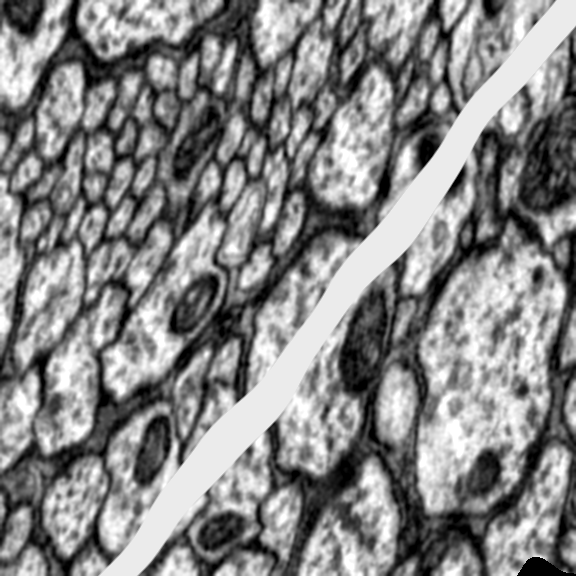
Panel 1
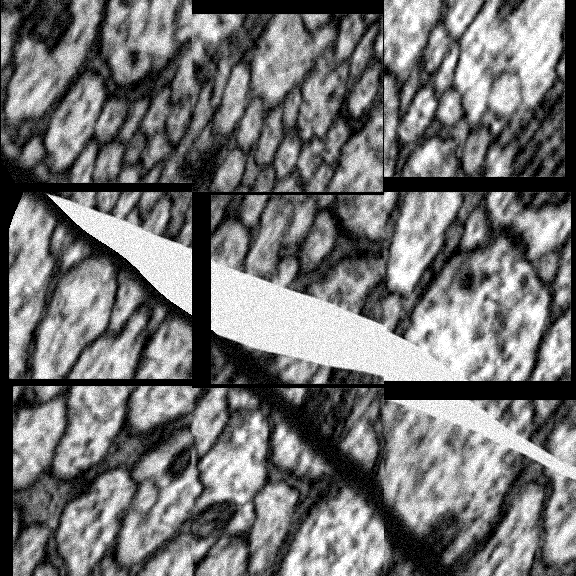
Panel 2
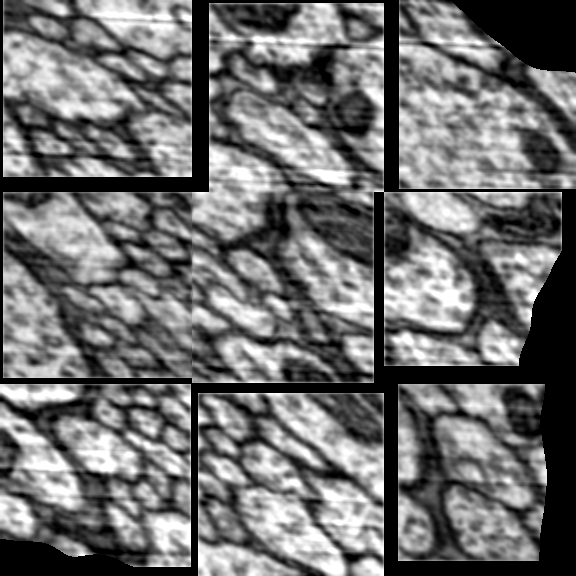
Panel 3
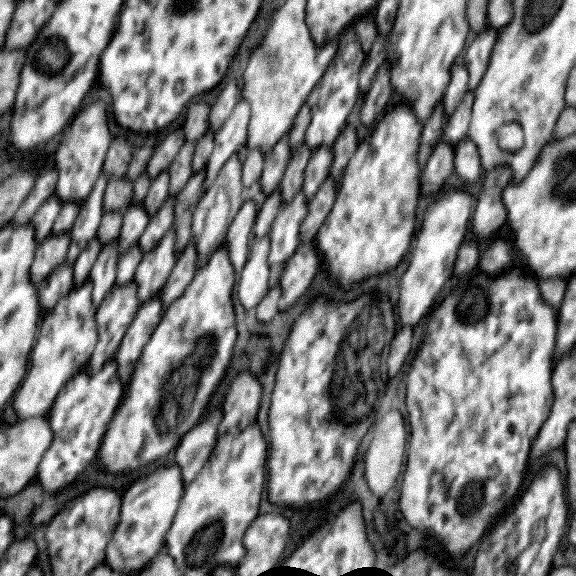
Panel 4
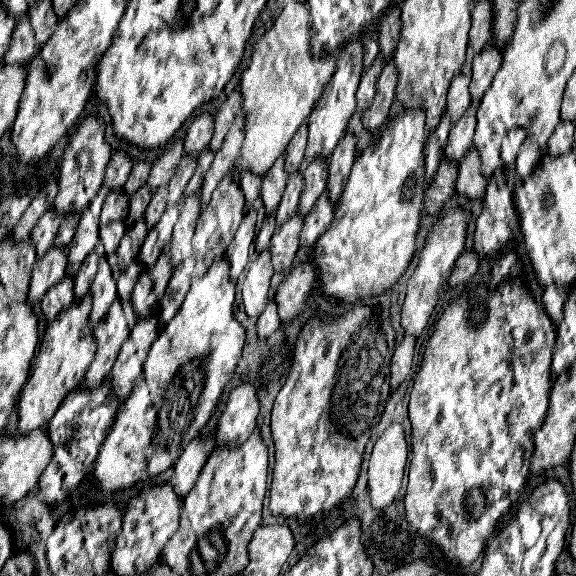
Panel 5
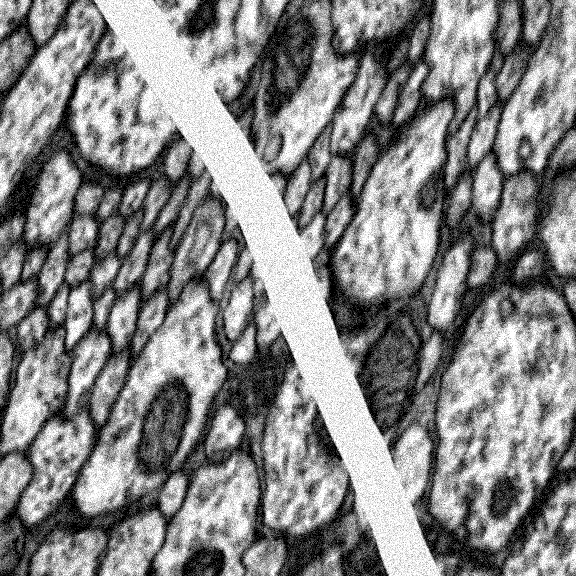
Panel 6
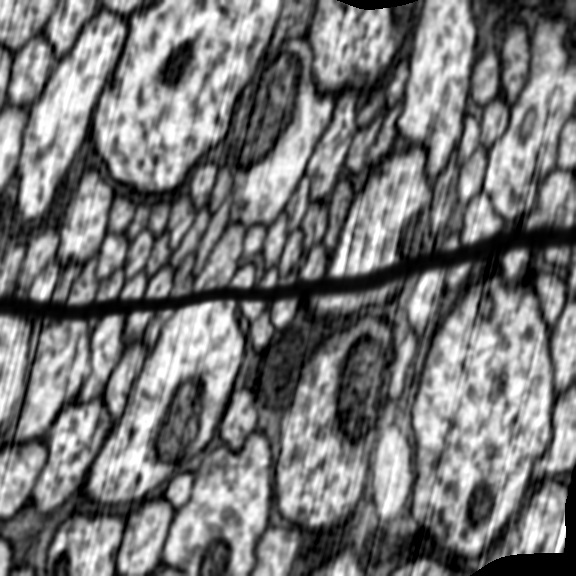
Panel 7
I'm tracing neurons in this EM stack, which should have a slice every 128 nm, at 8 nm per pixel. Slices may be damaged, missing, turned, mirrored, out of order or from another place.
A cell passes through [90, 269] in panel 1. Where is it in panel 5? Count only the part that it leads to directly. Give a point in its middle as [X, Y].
[112, 333]

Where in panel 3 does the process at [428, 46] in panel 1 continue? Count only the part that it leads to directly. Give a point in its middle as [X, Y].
[113, 60]

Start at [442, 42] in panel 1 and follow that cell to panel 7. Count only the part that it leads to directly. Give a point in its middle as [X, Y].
[471, 176]

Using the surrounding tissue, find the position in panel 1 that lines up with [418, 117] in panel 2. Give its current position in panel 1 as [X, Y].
[415, 120]

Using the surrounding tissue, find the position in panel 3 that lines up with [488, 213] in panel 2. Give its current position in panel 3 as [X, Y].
[284, 73]

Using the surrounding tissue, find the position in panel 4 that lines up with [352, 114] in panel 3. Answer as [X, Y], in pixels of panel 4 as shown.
[471, 295]

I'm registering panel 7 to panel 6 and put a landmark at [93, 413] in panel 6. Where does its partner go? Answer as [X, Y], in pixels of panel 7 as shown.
[111, 386]

